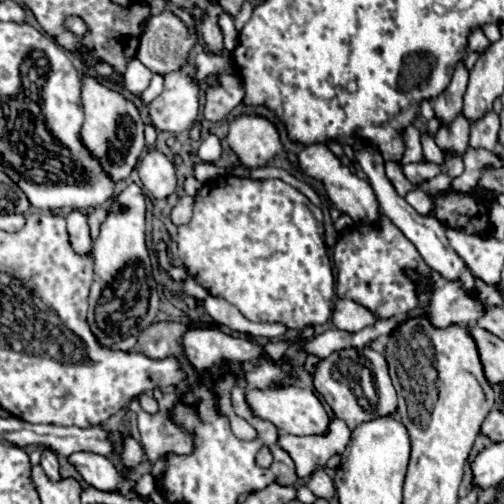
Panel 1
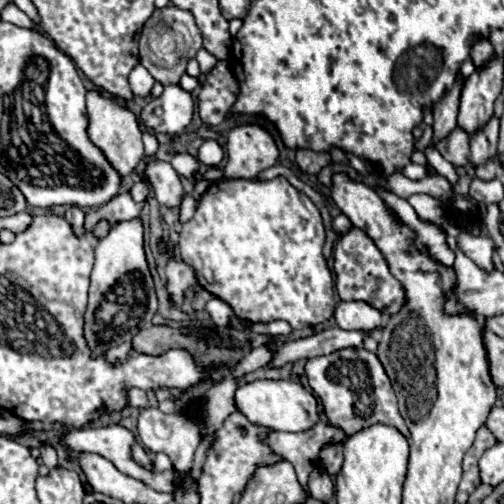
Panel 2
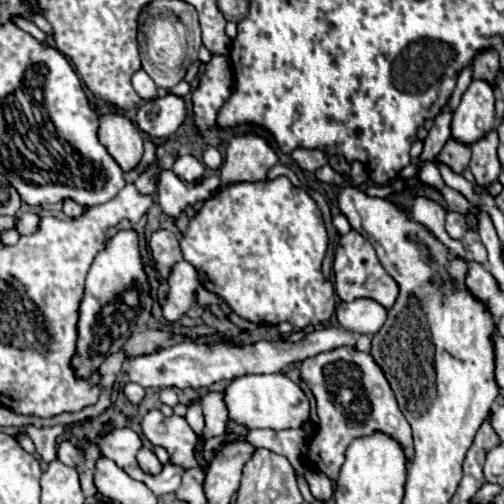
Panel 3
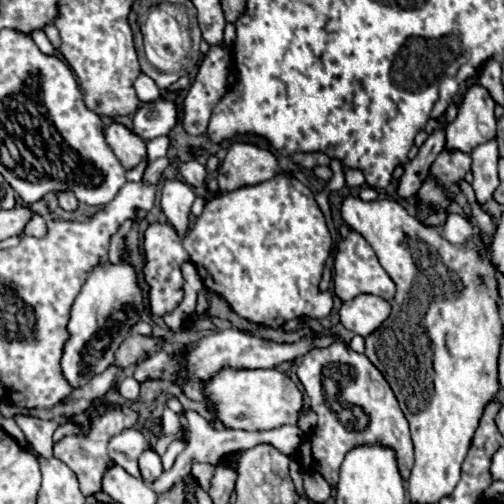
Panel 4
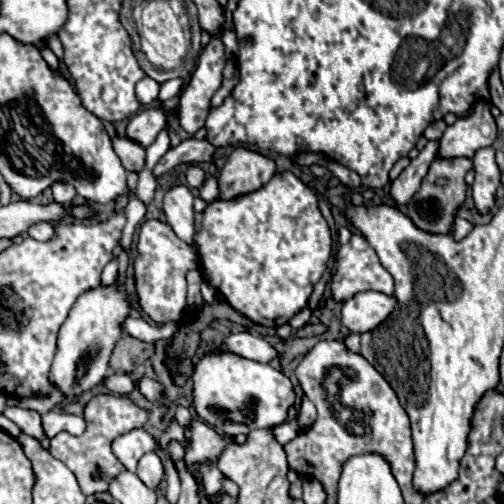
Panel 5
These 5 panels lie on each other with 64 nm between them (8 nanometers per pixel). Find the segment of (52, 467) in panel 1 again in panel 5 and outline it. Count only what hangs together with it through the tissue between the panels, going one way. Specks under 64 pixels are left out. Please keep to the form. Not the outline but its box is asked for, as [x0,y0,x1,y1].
[4,408,50,450]

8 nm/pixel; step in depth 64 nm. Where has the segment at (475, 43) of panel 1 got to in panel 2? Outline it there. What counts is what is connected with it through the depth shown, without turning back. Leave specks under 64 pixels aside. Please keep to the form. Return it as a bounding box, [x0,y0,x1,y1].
[472,36,494,66]

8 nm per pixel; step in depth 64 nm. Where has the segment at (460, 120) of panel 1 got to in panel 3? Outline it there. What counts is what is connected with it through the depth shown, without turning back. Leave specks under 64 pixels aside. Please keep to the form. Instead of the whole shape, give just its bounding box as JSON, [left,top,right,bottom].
[438,138,470,174]

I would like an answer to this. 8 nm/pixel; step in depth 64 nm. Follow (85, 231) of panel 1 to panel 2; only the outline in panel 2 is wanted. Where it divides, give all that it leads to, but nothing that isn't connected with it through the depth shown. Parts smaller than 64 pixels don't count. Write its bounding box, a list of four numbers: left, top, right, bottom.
[64,206,86,236]

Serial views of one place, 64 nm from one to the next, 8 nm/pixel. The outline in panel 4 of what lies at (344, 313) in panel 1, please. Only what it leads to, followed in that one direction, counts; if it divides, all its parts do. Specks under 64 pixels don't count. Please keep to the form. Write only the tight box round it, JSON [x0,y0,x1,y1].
[340,294,390,336]

